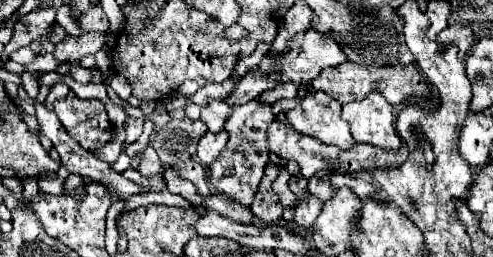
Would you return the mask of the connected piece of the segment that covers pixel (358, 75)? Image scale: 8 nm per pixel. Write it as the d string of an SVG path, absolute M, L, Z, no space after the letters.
M345 60L337 68L325 68L325 72L321 72L321 76L317 76L317 80L313 80L313 84L309 84L309 90L321 90L321 92L333 96L339 104L363 100L373 90L381 92L391 106L399 106L399 104L419 100L419 98L427 100L431 96L427 82L423 80L421 72L417 72L417 64L407 64L407 66L397 64L397 66L377 68L377 66L359 66L349 60Z

